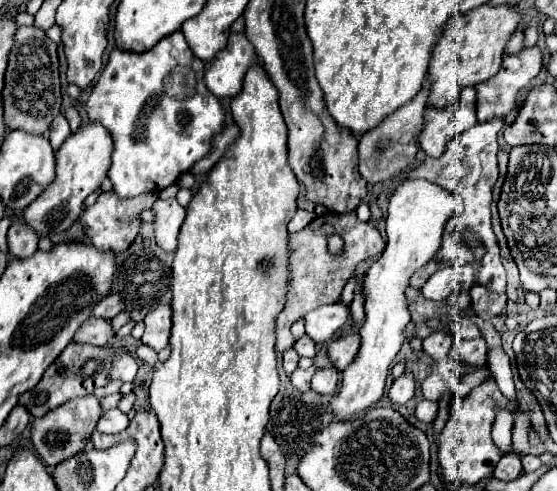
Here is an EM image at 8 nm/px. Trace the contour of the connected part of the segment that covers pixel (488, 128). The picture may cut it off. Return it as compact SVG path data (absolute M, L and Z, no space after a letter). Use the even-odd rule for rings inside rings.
M503 118L497 120L489 120L489 122L477 122L473 128L461 132L461 136L455 138L455 142L451 142L447 146L447 152L441 154L439 158L431 158L427 156L421 166L413 168L407 178L427 178L431 182L437 182L439 186L447 188L449 192L457 194L463 200L463 206L455 212L455 216L451 216L451 220L445 224L445 234L443 234L443 244L439 248L439 252L433 256L433 260L429 260L429 264L425 264L421 270L417 270L411 276L411 286L413 288L421 288L431 274L435 274L437 270L445 268L445 266L461 266L467 262L475 260L473 250L469 248L469 244L463 240L463 232L471 230L477 232L485 254L481 258L481 280L477 280L479 284L487 286L491 292L505 292L505 268L501 264L501 256L499 256L499 244L497 238L493 234L491 228L491 202L493 202L493 186L499 178L499 166L497 166L497 134L499 130L505 126Z

